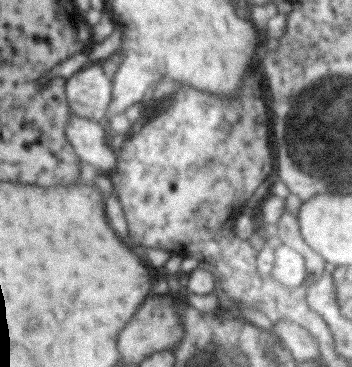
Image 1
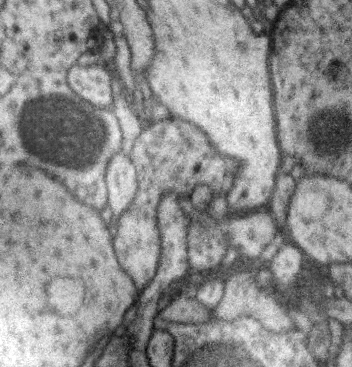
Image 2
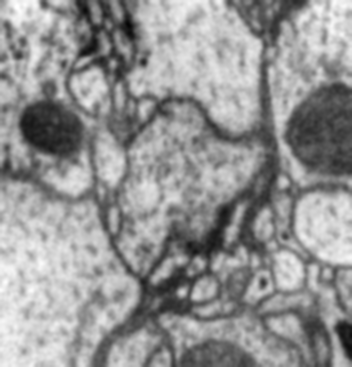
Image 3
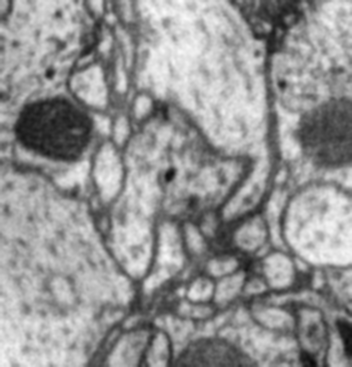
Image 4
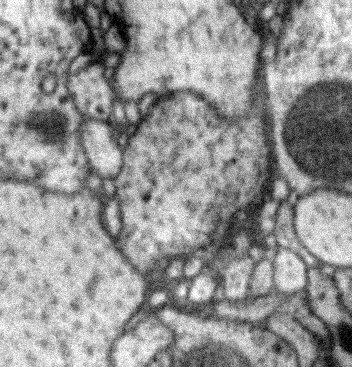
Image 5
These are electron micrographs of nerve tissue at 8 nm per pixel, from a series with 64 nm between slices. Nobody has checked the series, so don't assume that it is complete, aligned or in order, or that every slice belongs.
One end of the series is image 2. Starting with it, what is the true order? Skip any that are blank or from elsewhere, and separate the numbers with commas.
2, 4, 3, 5, 1

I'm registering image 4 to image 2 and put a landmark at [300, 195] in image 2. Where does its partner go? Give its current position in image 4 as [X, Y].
[295, 200]

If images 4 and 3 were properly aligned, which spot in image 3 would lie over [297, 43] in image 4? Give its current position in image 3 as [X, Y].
[297, 34]

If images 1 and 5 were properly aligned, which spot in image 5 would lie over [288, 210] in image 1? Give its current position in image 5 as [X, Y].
[286, 212]

